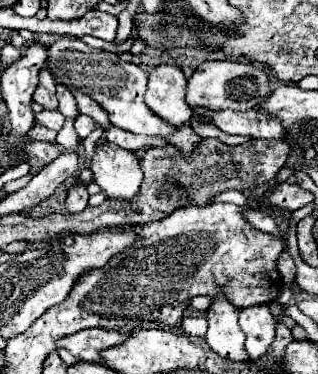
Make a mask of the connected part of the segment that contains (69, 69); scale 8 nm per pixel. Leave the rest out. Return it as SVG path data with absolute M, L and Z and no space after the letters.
M59 37L55 43L47 47L47 67L51 75L65 83L67 87L73 87L85 95L89 95L93 101L97 101L109 115L109 121L121 129L127 129L137 135L161 135L171 145L181 149L183 153L191 153L193 147L201 141L201 137L189 127L183 125L179 129L171 127L167 121L157 117L143 101L145 87L147 87L147 71L141 65L123 61L121 57L95 49L87 43L83 43L77 37Z

